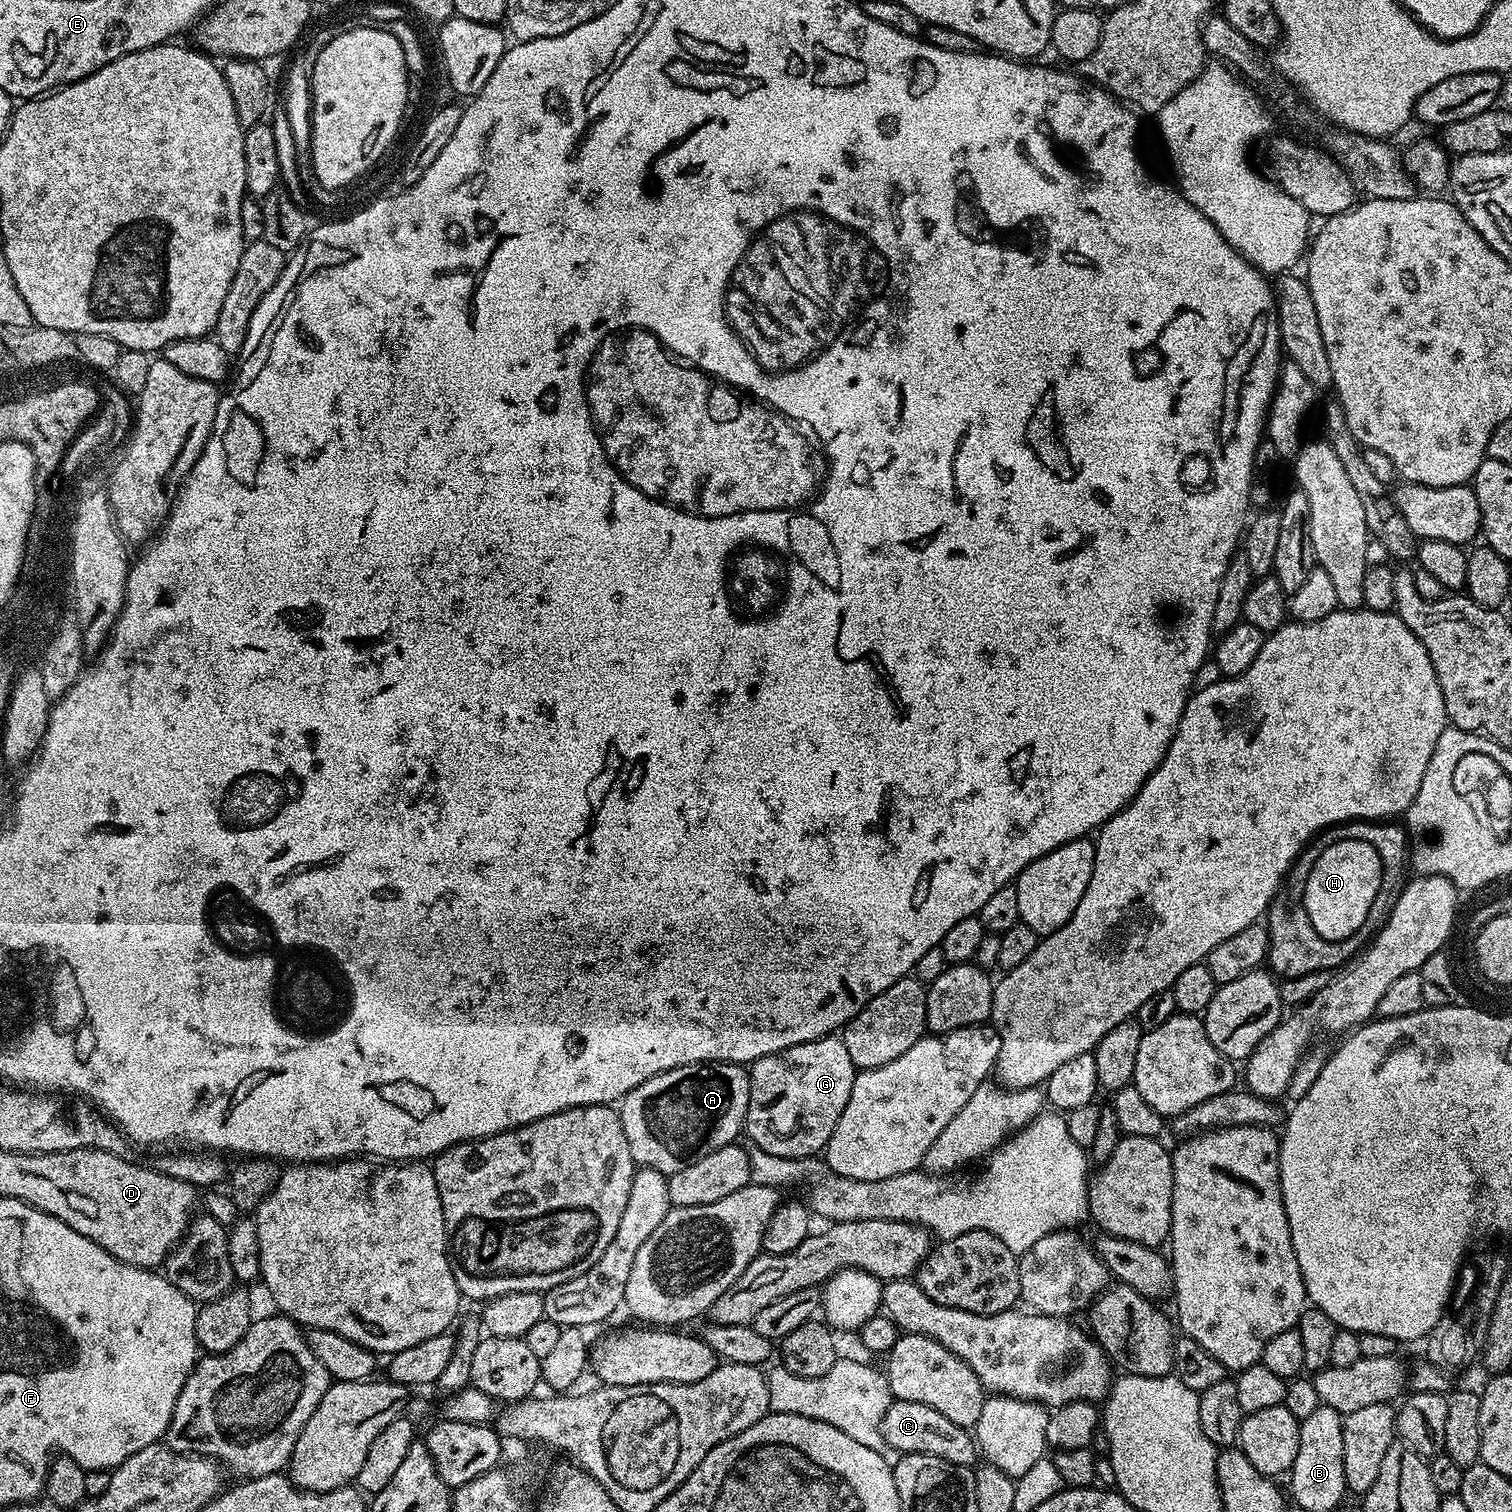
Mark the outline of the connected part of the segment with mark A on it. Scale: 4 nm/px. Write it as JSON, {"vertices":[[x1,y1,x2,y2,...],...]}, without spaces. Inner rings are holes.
{"vertices":[[687,1064,666,1070,627,1092,619,1101,618,1111,633,1160,639,1167,653,1168,669,1177,678,1170,686,1170,690,1162,698,1162,698,1158,706,1158,706,1154,714,1154,714,1150,733,1143,736,1135,745,1131,744,1119,750,1102,748,1074,749,1069,738,1064]]}

